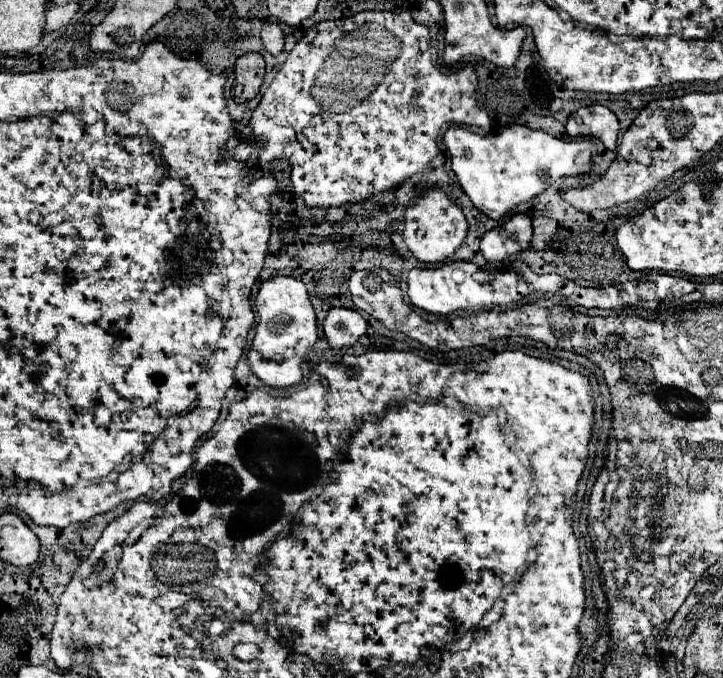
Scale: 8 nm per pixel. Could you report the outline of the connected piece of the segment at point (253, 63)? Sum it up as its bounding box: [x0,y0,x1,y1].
[235,52,265,102]

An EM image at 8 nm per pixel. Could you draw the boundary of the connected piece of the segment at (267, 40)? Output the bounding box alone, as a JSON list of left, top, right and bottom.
[261,22,283,56]

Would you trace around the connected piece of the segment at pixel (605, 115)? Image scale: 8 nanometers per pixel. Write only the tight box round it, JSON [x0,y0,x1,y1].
[565,106,619,150]

